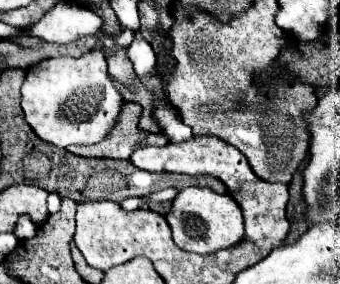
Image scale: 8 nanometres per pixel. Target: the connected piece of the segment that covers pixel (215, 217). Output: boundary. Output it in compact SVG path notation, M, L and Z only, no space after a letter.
M188 187L182 189L176 199L172 199L172 209L166 215L166 221L172 229L174 243L192 253L210 255L230 245L236 245L244 237L244 219L242 209L226 193L220 195L208 187Z

